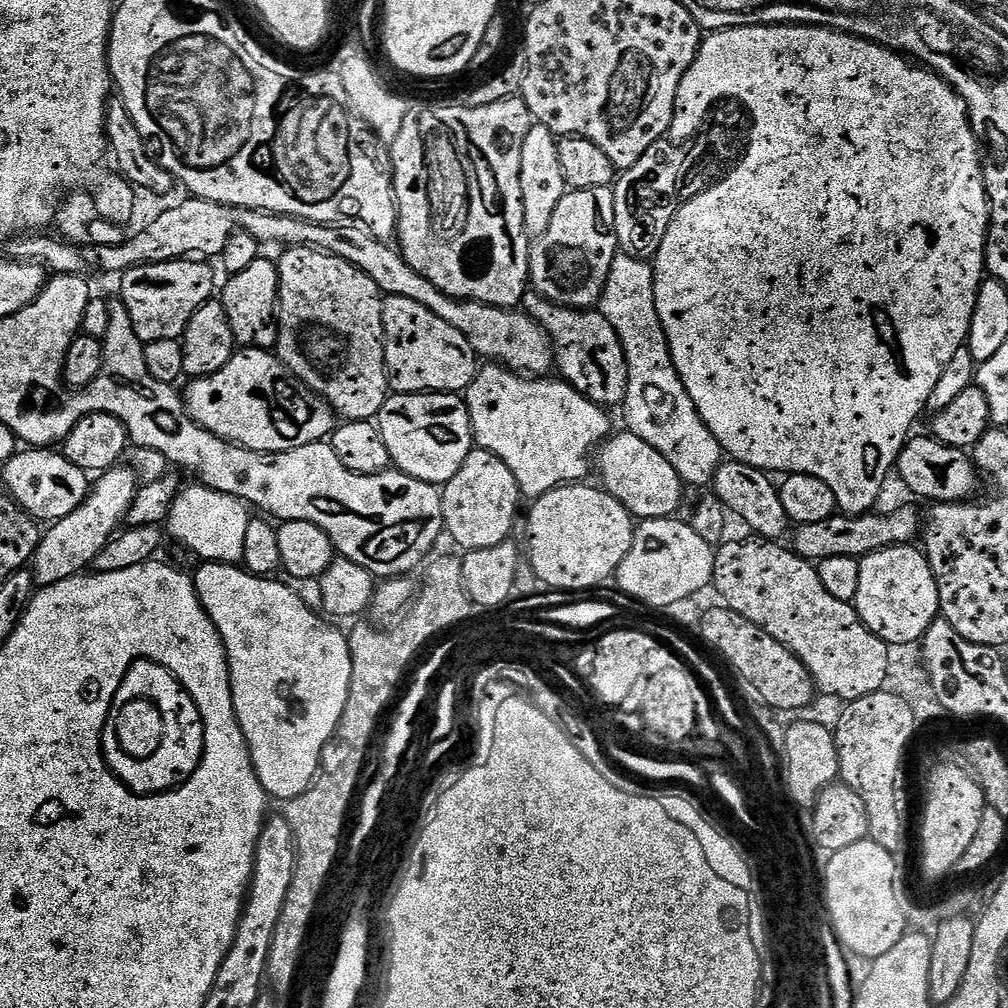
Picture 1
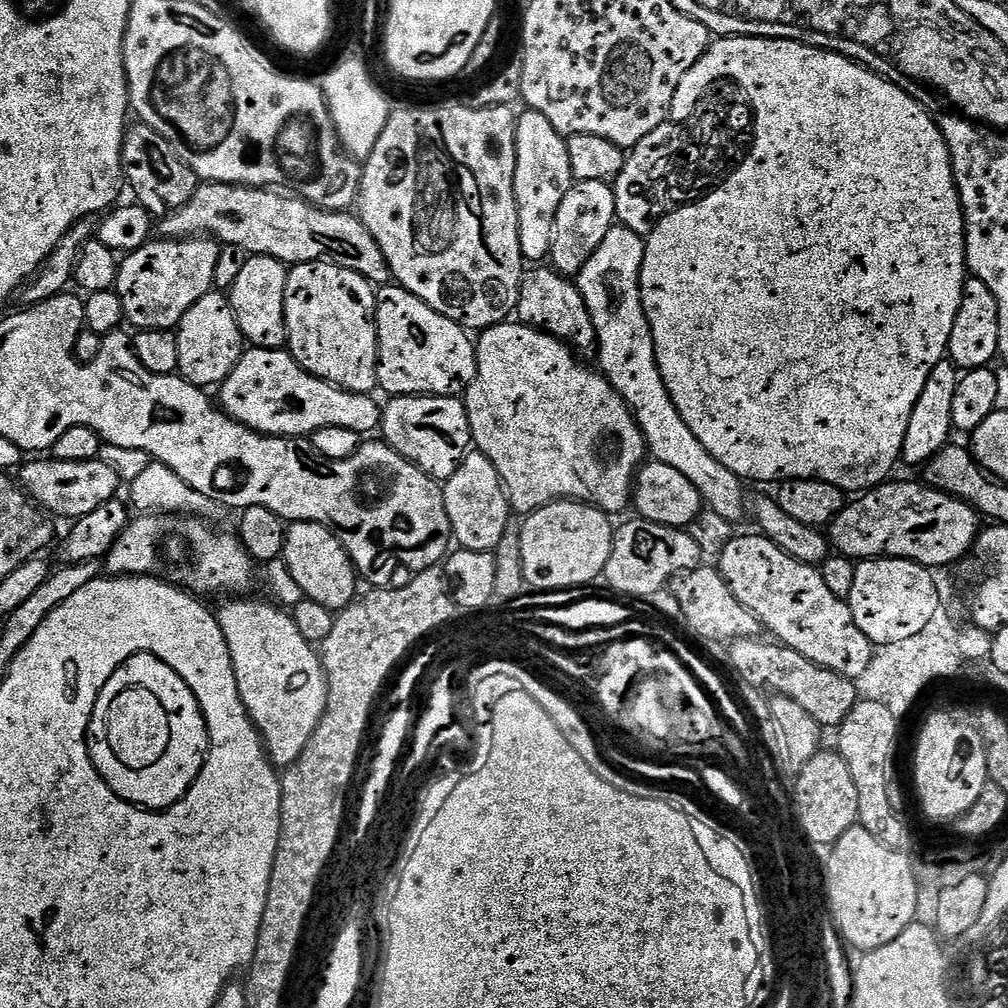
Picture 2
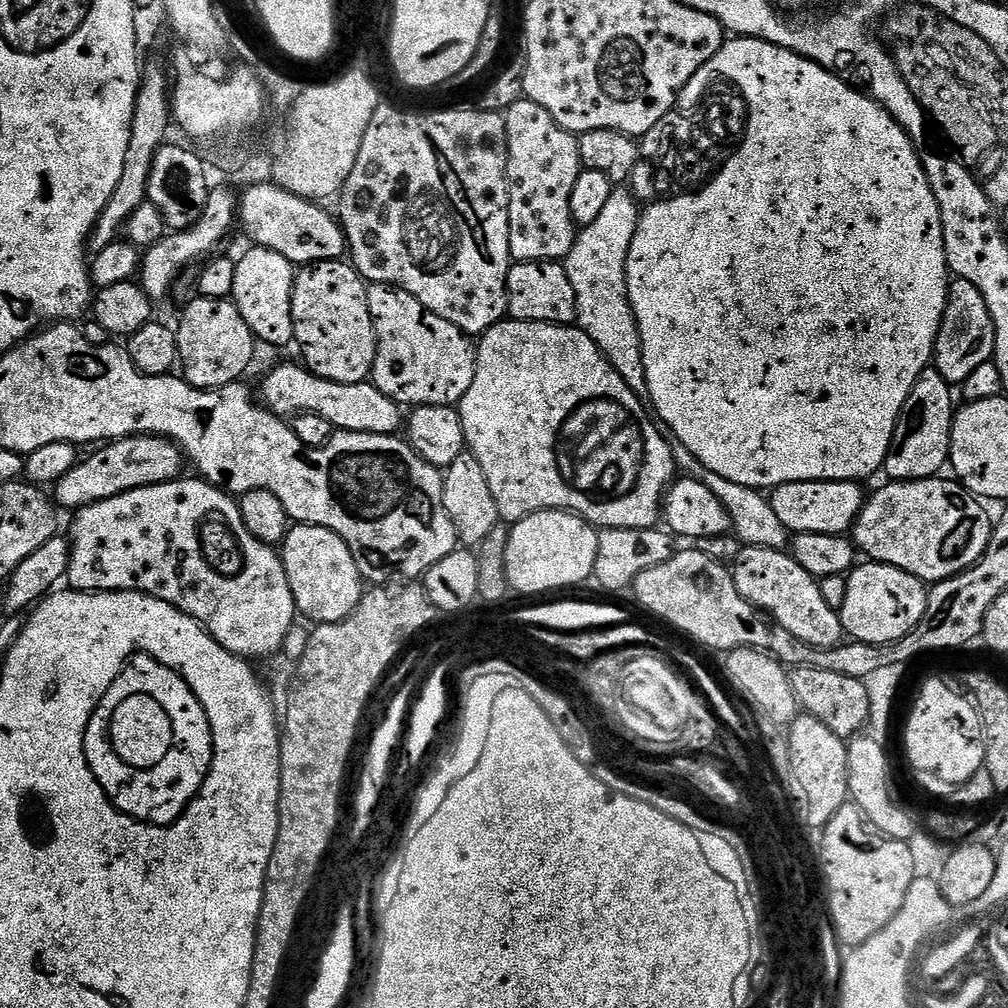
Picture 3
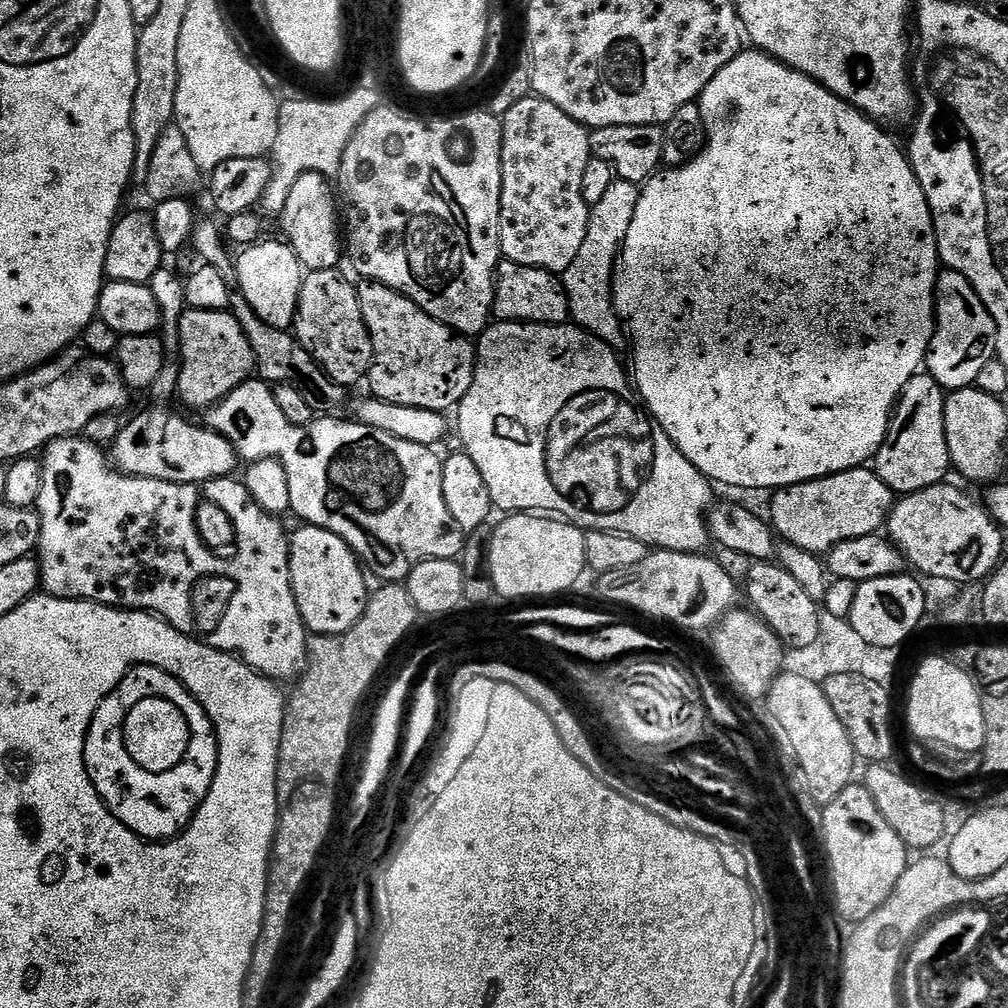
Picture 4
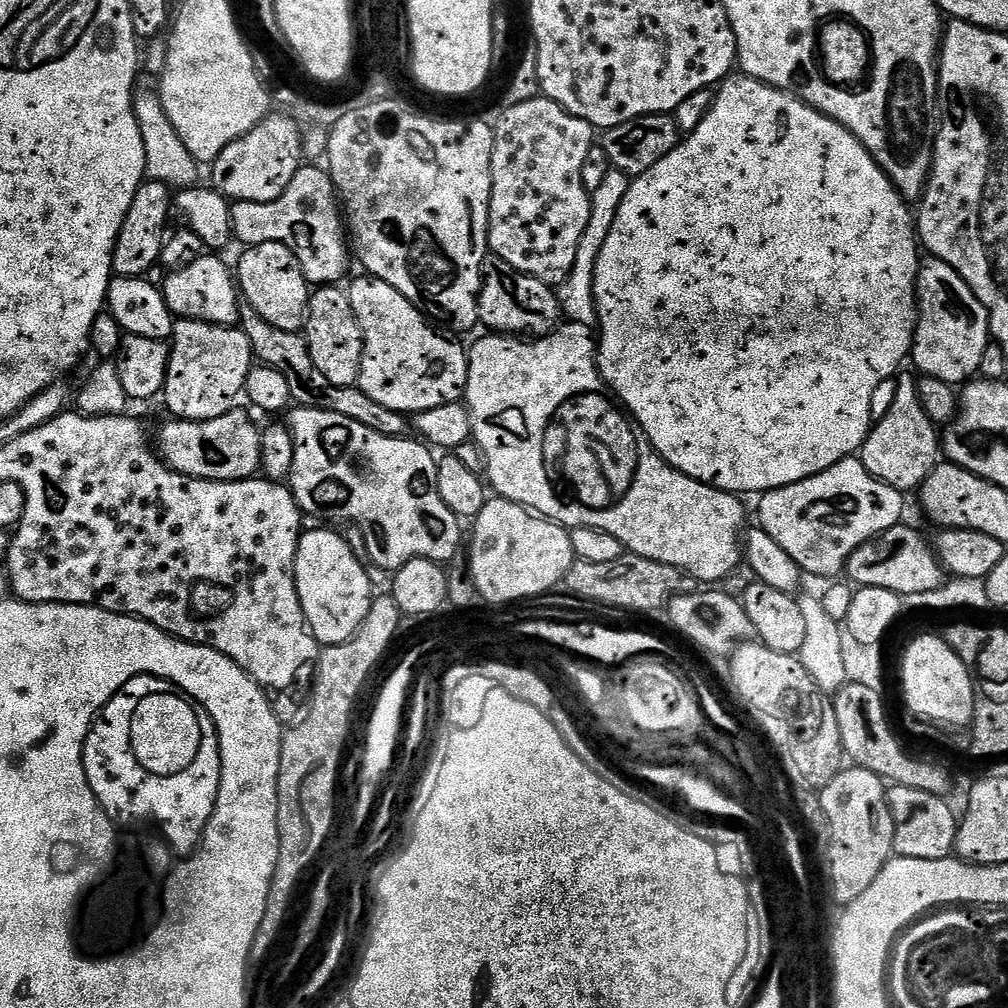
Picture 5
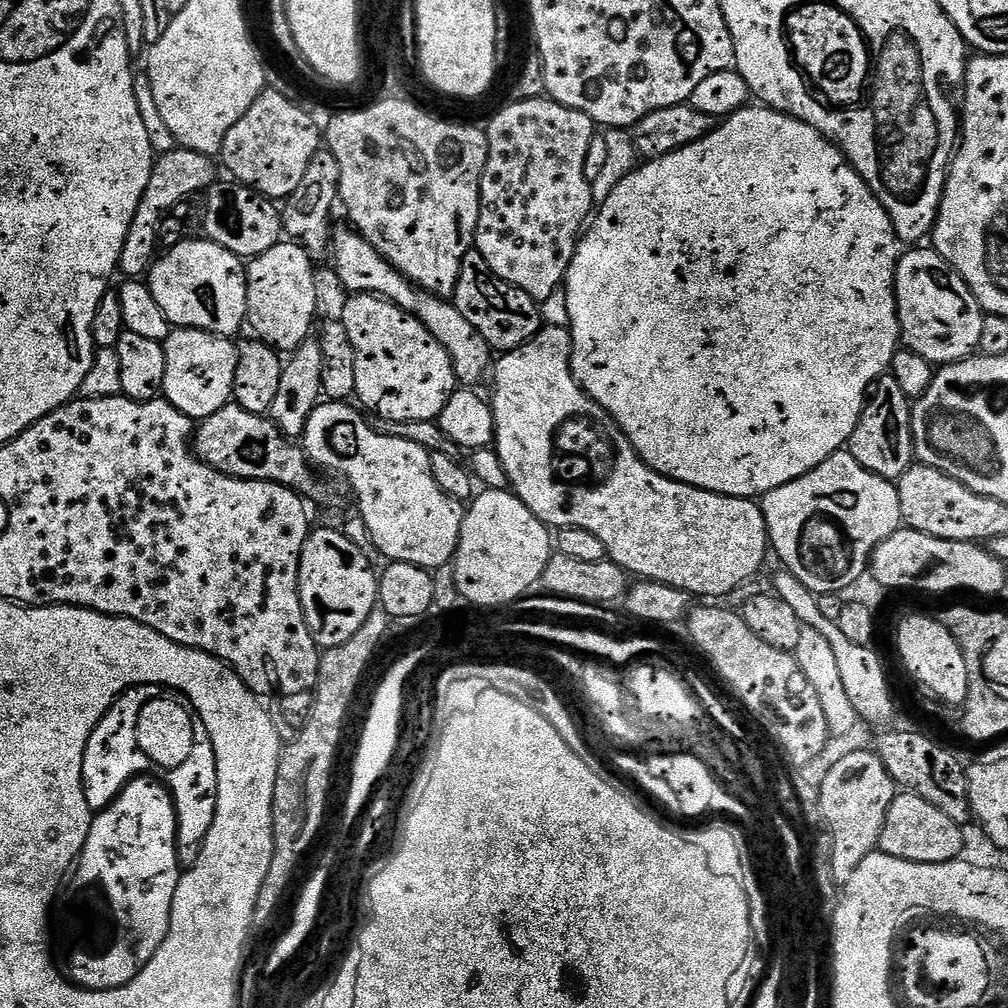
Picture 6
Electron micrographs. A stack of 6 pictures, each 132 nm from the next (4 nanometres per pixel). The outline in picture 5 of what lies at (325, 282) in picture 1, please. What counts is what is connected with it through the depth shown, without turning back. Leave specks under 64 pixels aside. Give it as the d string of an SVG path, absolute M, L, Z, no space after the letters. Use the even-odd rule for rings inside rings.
M320 286L309 295L302 335L308 341L310 358L334 386L353 387L360 379L364 357L364 335L350 306L347 291L340 286Z

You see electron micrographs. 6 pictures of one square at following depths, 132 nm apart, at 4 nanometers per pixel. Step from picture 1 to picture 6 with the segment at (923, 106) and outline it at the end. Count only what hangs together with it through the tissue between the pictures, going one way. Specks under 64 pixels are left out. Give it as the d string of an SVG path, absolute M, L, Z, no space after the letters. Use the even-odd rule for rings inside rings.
M745 106L739 108L733 116L727 117L721 126L713 127L712 133L682 150L674 150L657 160L641 163L635 172L626 174L618 186L595 209L586 231L581 235L580 243L576 245L576 253L570 262L568 272L564 275L562 298L568 311L568 328L572 333L572 376L578 386L602 410L606 410L612 418L612 423L628 435L628 441L634 450L658 474L695 488L701 488L723 496L743 496L745 498L763 498L770 490L778 490L778 486L786 486L798 478L802 478L810 470L814 470L826 458L841 451L851 441L858 422L864 416L864 409L870 400L870 389L891 369L896 353L902 344L900 333L900 310L896 305L896 267L902 255L902 241L896 234L894 222L890 214L878 202L878 198L870 190L868 183L856 172L856 167L844 157L844 151L821 132L814 130L801 120L795 120L784 112L775 112L772 108L763 106Z

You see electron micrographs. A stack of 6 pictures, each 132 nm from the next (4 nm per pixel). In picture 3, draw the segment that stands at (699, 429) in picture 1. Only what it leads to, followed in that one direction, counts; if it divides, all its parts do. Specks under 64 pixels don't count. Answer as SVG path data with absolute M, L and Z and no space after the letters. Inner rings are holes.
M613 187L610 199L606 202L606 207L598 213L598 218L594 218L594 222L583 225L577 231L574 246L562 263L570 278L570 286L574 286L576 324L592 339L594 346L602 350L610 366L614 366L614 370L622 374L622 382L626 382L626 386L630 386L636 396L644 398L648 394L648 383L646 370L642 366L642 342L626 286L626 258L630 254L630 242L634 242L634 230L638 230L641 211L641 205L627 187ZM676 444L673 447L672 456L681 473L687 474L691 479L702 481L710 490L710 494L714 494L714 498L718 498L718 502L722 502L722 506L726 506L726 514L730 514L732 519L732 532L741 545L750 548L779 548L781 550L789 547L790 533L788 528L782 526L778 514L774 514L771 499L763 491L738 486L738 482L730 482L726 478L706 470L706 466L702 466L702 462L698 462L698 458L694 458L694 454L690 454L690 450L686 450L686 446L681 444Z

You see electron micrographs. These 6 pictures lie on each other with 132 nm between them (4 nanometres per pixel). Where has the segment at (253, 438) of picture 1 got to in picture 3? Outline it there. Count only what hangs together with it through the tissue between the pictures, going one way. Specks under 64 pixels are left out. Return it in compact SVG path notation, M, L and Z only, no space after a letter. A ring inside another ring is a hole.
M280 364L261 382L260 392L258 388L258 400L269 412L281 418L291 418L302 412L322 414L322 418L326 418L326 422L330 422L333 429L342 432L395 436L401 431L401 405L386 394L382 394L382 390L378 390L375 384L330 382L315 376L307 367L297 364Z

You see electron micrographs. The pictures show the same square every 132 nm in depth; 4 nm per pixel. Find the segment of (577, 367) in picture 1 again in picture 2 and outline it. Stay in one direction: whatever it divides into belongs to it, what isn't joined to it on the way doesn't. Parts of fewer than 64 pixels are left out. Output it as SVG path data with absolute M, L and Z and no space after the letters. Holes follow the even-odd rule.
M532 266L520 279L518 306L515 310L519 323L529 324L540 332L558 338L563 344L577 353L592 352L596 346L596 331L590 318L590 310L586 310L586 302L580 289L569 277L563 276L551 266Z

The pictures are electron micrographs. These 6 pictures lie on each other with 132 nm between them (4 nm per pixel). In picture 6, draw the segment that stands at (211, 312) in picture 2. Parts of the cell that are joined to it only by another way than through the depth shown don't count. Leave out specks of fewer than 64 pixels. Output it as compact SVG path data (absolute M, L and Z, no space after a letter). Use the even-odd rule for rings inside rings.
M173 327L172 333L162 343L166 354L163 399L170 401L194 422L218 414L218 410L230 403L234 374L238 370L238 344L235 339L197 328Z

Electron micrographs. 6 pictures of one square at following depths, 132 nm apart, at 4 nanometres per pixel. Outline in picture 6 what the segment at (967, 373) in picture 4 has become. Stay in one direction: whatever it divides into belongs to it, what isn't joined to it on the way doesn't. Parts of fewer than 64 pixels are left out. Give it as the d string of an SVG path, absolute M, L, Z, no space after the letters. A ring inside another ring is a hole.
M916 246L913 252L905 251L896 267L896 305L900 310L900 333L907 351L926 358L933 366L953 364L967 360L979 349L982 326L986 315L978 298L958 273L931 247Z

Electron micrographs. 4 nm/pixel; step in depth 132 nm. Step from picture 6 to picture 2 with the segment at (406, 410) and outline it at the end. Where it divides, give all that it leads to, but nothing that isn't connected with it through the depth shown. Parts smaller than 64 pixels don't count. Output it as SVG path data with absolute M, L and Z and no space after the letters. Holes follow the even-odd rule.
M384 286L376 293L376 337L380 343L380 363L376 378L389 397L396 396L455 396L467 392L476 377L476 345L473 337L450 318L438 314L426 302L399 286Z

